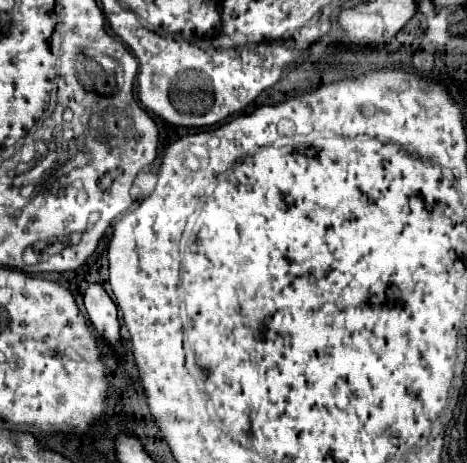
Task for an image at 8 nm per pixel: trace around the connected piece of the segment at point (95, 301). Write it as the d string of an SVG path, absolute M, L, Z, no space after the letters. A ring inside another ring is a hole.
M90 284L84 292L84 306L88 312L88 318L96 332L110 340L120 342L120 328L116 318L116 304L100 284Z

